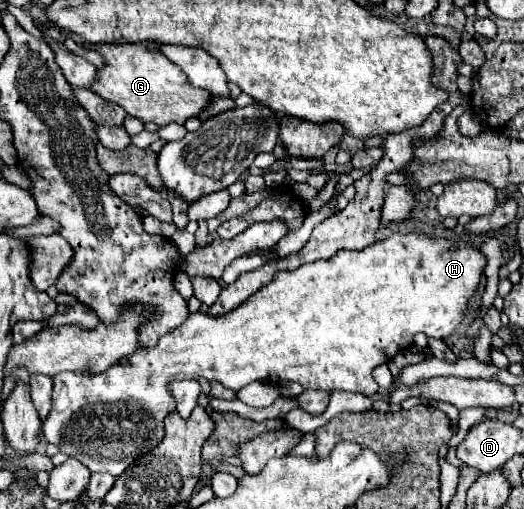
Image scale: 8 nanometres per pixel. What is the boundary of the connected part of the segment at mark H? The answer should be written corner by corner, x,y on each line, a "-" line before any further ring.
391,234
387,240
375,242
375,244
367,246
367,248
363,248
363,250
341,250
331,260
319,260
319,262
313,262
313,264
303,264
303,266
299,266
293,272
279,272
279,274
273,276
273,280
267,286
259,288
241,306
237,306
235,310
231,310
231,312
227,312
223,316
211,316
211,314
203,314
203,312
189,314
189,318
179,328
175,328
173,332
169,332
163,338
159,338
159,342
155,346
137,348
127,358
127,364
113,364
111,368
107,368
105,372
99,372
99,374
93,374
89,370
55,374
55,378
53,378
53,396
51,396
53,404
51,404
51,410
49,410
47,418
41,422
43,440
49,442
49,444
55,444
61,454
67,454
69,458
77,458
83,466
87,466
91,470
91,474
107,472
107,474
117,478
135,460
139,460
141,456
149,454
163,440
163,436
165,436
163,418
175,410
175,400
173,400
173,396
171,396
171,392
167,388
173,380
205,378
207,382
221,382
225,388
231,388
235,392
241,390
243,386
251,384
251,382
257,382
257,380
269,382
269,384
299,382
303,386
303,390
311,390
311,388
313,390
315,388
321,388
321,390
347,390
347,392
359,392
359,394
365,394
365,396
375,396
377,390
379,390
379,386
377,386
377,382
373,380
373,374
371,374
375,366
385,364
395,354
407,350
407,346
413,344
413,336
419,334
419,332
423,332
423,334
427,334
431,338
441,338
443,340
461,324
463,310
467,308
469,298
475,294
475,290
479,286
479,280
481,280
485,264
487,264
485,256
477,248
469,246
467,242
437,240
437,238
427,238
423,234

